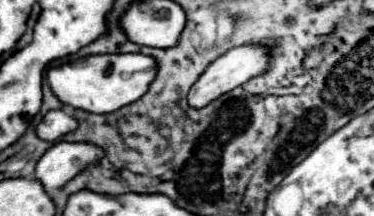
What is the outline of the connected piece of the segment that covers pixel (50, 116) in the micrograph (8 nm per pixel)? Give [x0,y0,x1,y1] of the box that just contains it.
[36,110,78,142]

